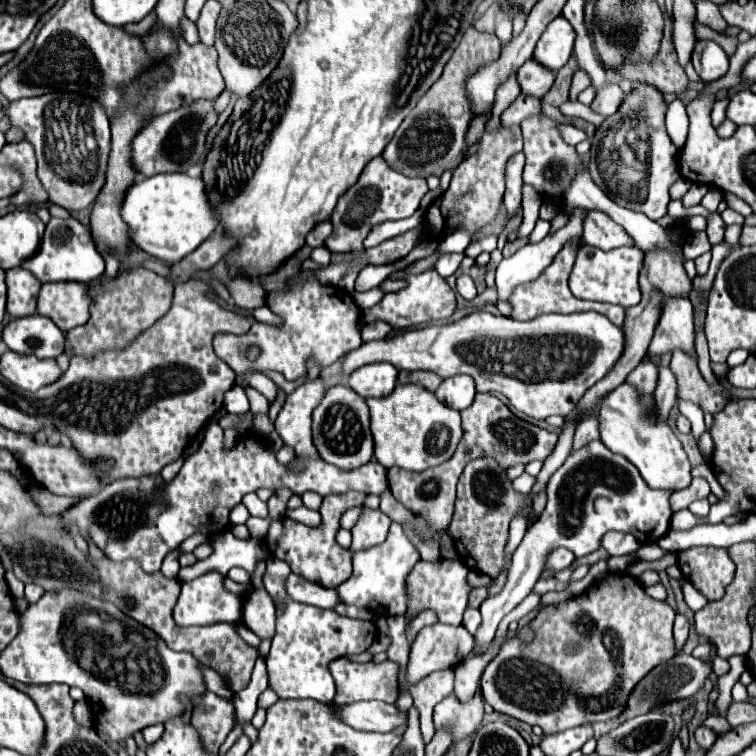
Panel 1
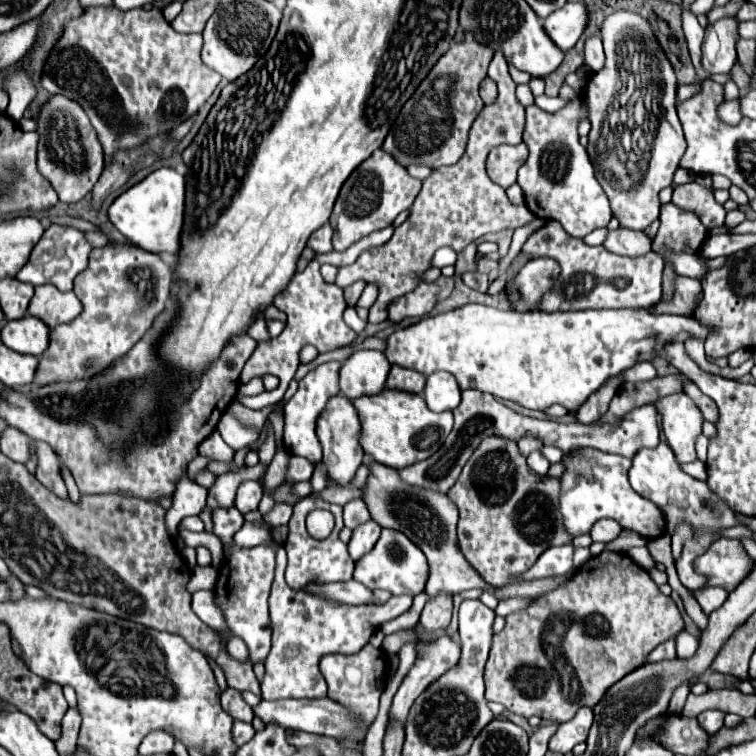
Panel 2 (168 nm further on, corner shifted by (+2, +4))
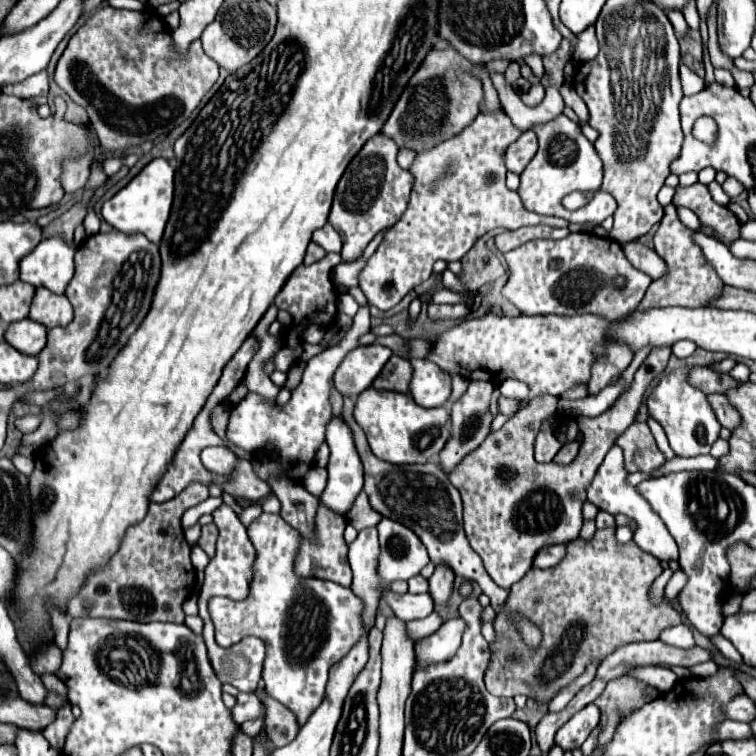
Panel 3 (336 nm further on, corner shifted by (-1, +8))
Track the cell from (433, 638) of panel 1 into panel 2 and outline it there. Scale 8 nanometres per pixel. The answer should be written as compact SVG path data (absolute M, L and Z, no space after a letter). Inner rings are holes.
M440 592L432 600L426 602L422 614L420 614L420 626L426 634L446 628L452 618L452 594Z

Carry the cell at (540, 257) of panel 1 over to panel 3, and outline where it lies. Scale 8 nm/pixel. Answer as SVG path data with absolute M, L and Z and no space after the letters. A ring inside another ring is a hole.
M559 114L557 118L535 124L531 128L537 138L539 138L539 150L533 156L533 160L527 164L527 168L521 172L521 186L517 194L521 196L523 204L531 212L539 214L551 214L551 216L561 216L567 222L573 224L601 224L605 218L615 214L615 198L601 188L601 178L603 178L603 164L601 158L597 156L593 144L583 136L581 126L567 118L565 114ZM571 192L591 192L591 200L579 208L579 210L567 210L561 200L571 194Z

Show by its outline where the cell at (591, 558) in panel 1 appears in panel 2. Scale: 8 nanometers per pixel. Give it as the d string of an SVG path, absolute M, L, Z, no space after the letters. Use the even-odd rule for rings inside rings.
M622 530L620 536L612 542L606 544L606 550L614 550L614 552L628 552L632 546L646 546L646 540L634 532L634 530Z

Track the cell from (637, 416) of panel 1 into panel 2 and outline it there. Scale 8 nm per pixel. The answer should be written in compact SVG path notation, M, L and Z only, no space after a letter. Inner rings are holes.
M660 442L654 450L640 450L634 456L634 462L630 468L630 484L640 496L648 498L650 502L654 502L662 510L662 516L666 520L666 532L670 536L676 532L676 526L680 522L686 522L692 526L692 538L684 542L682 556L676 562L676 570L678 570L680 582L686 588L706 586L708 578L694 570L694 560L698 556L702 556L710 548L710 544L720 538L722 530L732 528L732 526L740 526L742 524L740 514L734 508L730 508L728 502L722 500L718 494L710 492L706 482L684 474L680 470L680 464L676 462L672 450L664 442Z

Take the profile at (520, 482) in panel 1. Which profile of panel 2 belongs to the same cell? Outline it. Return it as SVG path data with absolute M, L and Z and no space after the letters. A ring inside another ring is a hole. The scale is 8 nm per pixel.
M534 450L530 456L528 456L528 466L536 472L536 474L546 474L548 472L548 468L550 468L550 462L542 456L542 452L540 450Z

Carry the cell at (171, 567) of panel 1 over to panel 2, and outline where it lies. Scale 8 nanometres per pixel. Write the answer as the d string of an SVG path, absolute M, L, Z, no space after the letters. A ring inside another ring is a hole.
M184 474L184 478L180 478L176 492L172 496L172 506L166 512L166 528L172 538L178 536L176 528L182 518L202 512L202 508L206 506L206 494L208 494L208 490L196 482L190 482L186 474Z

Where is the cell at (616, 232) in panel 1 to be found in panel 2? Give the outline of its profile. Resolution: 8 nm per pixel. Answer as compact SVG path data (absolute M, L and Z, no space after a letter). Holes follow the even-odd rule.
M612 230L608 232L608 238L604 242L604 248L618 254L618 256L644 256L650 252L650 238L644 232L632 232L632 230Z

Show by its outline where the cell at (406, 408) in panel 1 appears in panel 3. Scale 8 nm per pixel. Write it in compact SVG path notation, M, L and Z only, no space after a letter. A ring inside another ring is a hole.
M367 388L357 396L353 416L363 428L373 454L391 464L429 462L449 440L449 410L443 406L423 408L409 394Z

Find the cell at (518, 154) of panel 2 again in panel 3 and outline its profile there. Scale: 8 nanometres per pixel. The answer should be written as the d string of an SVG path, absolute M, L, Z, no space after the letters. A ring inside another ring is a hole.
M527 130L521 134L519 140L515 140L507 150L505 150L505 168L509 172L521 174L523 168L529 164L529 160L537 152L537 138L533 130Z

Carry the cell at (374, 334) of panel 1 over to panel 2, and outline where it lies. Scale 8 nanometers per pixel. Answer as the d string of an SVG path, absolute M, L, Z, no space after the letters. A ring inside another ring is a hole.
M494 54L488 76L498 84L498 98L494 104L484 106L474 120L462 158L452 166L434 168L432 174L422 180L422 190L416 196L408 218L394 230L386 244L366 250L352 266L344 266L337 272L336 285L342 289L358 280L378 286L378 298L368 316L368 322L372 324L384 322L388 318L388 306L422 282L422 274L430 268L432 256L438 248L448 246L454 252L462 252L470 242L484 234L506 228L516 230L536 218L524 204L512 204L506 190L494 184L486 174L488 152L500 144L520 144L524 132L524 108L516 100L516 82L510 78L502 54Z

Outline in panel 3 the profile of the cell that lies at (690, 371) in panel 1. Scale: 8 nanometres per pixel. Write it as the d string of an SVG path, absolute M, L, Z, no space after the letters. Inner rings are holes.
M709 394L707 400L709 400L709 404L711 404L711 408L713 408L713 412L715 412L721 426L725 426L729 430L739 426L741 416L737 416L737 410L733 406L729 406L729 402L723 394Z

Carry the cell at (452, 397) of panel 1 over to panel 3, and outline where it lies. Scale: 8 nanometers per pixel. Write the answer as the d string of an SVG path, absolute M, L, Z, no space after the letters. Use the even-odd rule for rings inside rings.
M411 360L413 380L409 384L411 398L423 408L443 406L451 396L451 376L429 360Z

